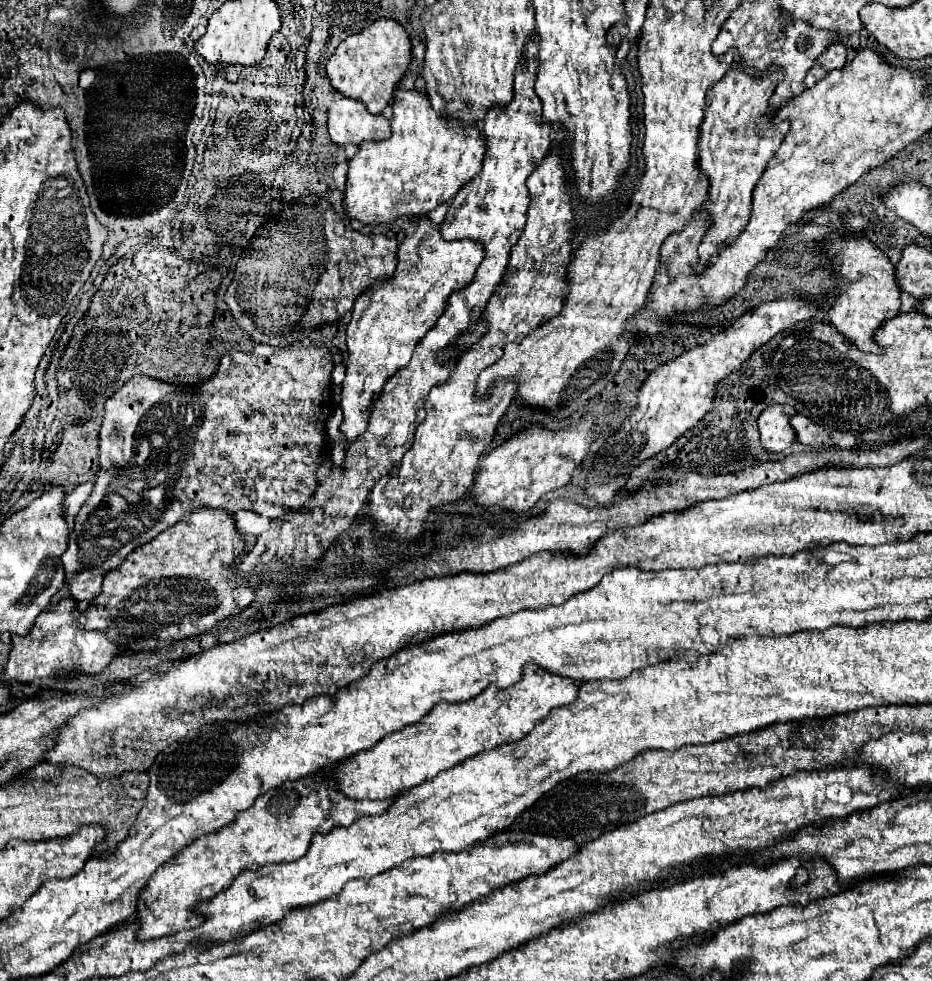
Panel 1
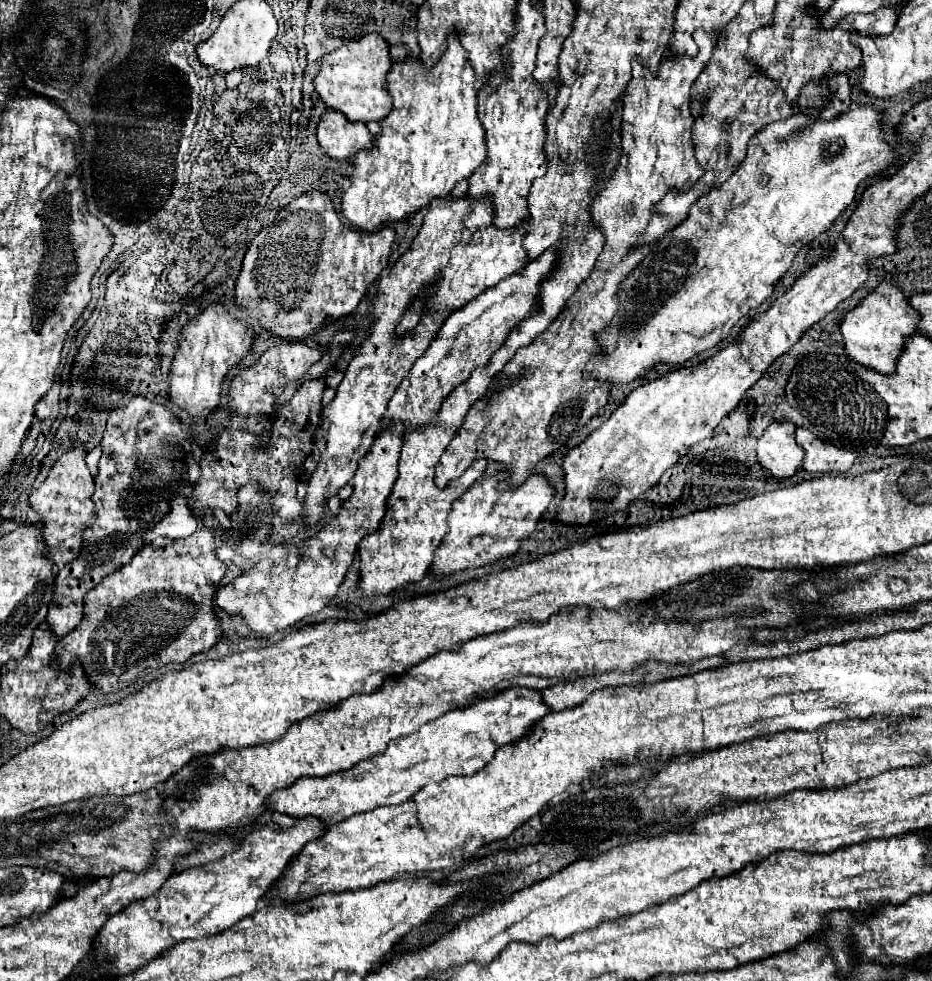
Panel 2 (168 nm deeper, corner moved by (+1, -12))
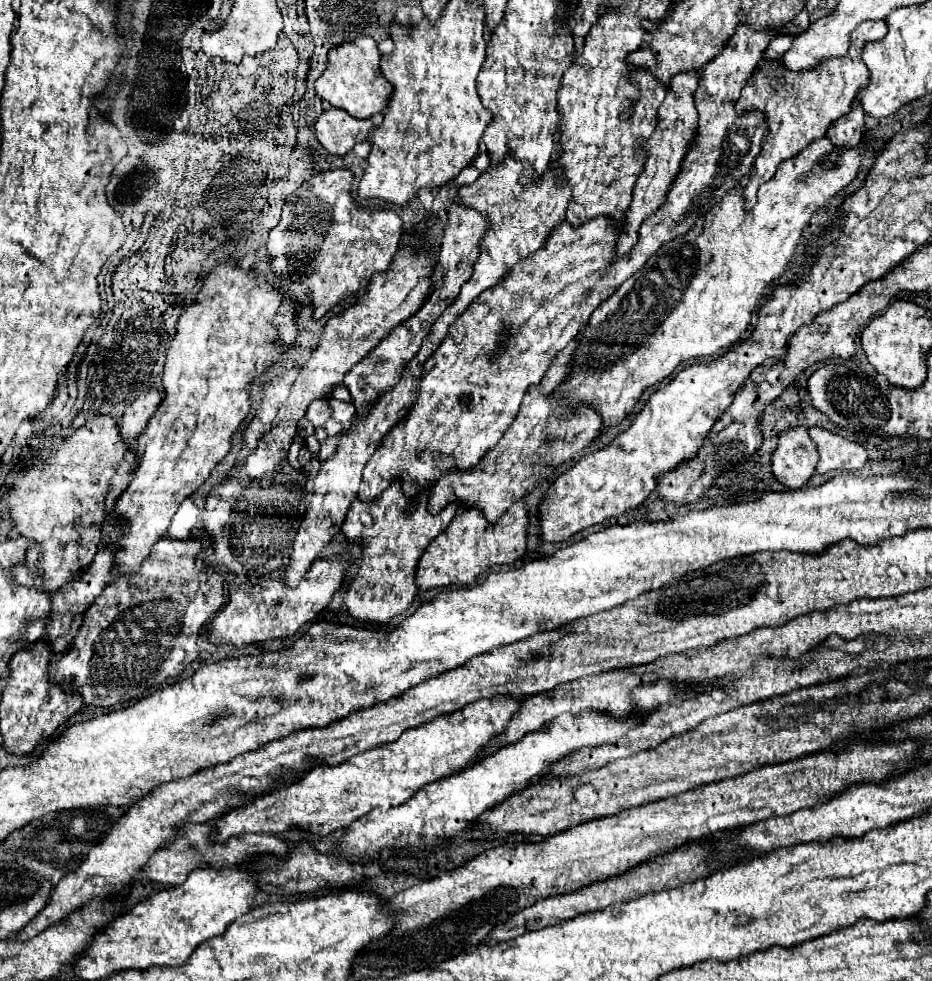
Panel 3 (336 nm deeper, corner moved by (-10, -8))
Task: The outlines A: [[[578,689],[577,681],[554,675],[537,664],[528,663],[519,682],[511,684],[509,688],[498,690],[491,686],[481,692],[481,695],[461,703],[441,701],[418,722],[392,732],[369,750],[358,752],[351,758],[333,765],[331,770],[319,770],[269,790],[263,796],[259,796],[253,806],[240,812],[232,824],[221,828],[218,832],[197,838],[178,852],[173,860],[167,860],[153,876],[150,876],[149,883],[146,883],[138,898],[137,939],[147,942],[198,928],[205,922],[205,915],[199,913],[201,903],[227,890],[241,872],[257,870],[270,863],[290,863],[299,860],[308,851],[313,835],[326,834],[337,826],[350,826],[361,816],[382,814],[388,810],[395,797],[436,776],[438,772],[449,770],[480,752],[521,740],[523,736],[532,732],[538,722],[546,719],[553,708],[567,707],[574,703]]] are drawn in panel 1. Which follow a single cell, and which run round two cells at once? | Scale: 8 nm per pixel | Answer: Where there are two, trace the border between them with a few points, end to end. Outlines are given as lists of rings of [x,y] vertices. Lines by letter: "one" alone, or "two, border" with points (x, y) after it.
A: two, border (331, 770), (330, 773), (337, 789), (351, 798), (394, 798)

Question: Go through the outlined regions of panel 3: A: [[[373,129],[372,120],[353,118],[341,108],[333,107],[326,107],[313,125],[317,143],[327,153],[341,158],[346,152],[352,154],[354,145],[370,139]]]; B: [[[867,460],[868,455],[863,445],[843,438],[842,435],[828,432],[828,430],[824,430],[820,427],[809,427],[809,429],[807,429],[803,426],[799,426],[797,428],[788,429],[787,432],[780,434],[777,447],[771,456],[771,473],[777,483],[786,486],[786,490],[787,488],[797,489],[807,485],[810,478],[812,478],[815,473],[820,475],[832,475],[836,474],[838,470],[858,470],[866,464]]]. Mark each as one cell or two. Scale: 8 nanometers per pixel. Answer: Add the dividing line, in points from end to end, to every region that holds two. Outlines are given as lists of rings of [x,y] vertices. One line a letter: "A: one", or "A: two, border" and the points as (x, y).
A: one
B: two, border (808, 429), (809, 438), (815, 446), (818, 457), (815, 472)

